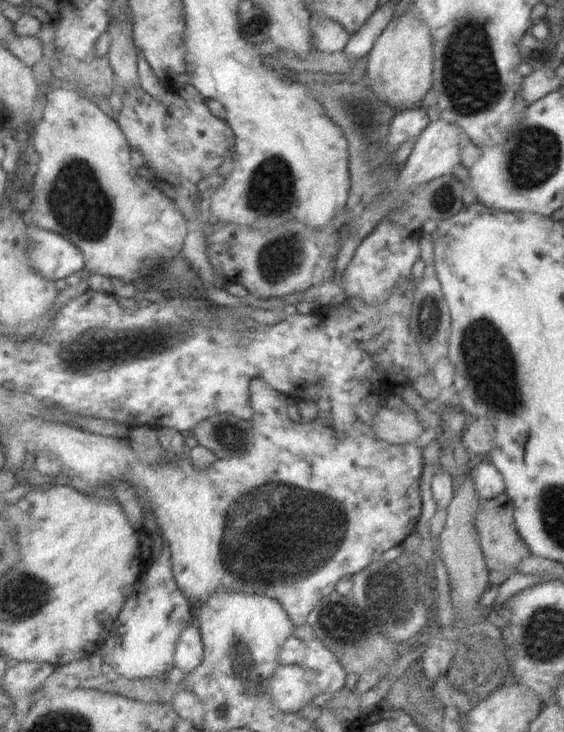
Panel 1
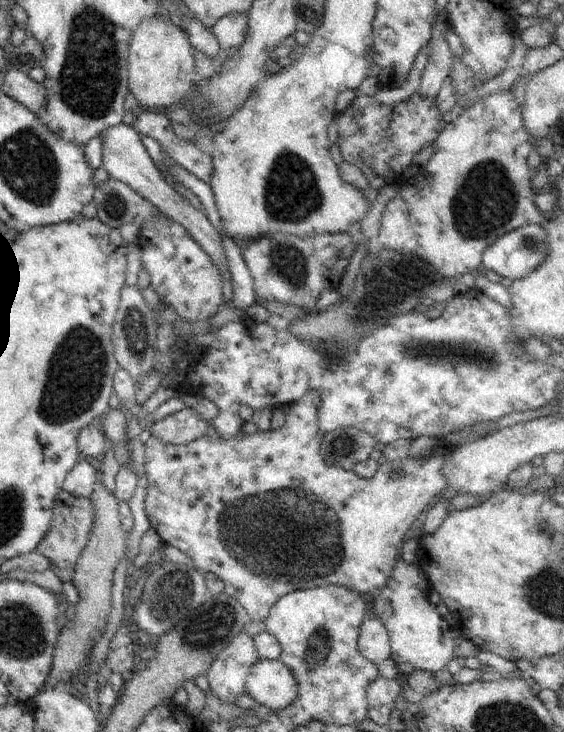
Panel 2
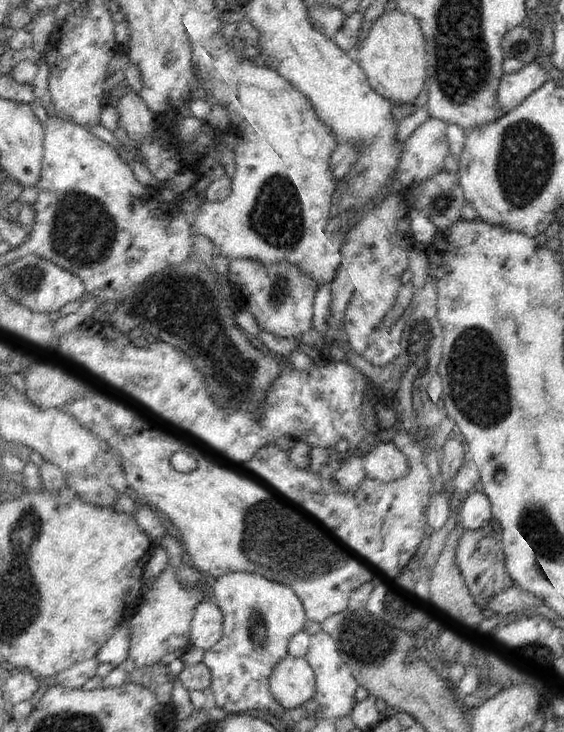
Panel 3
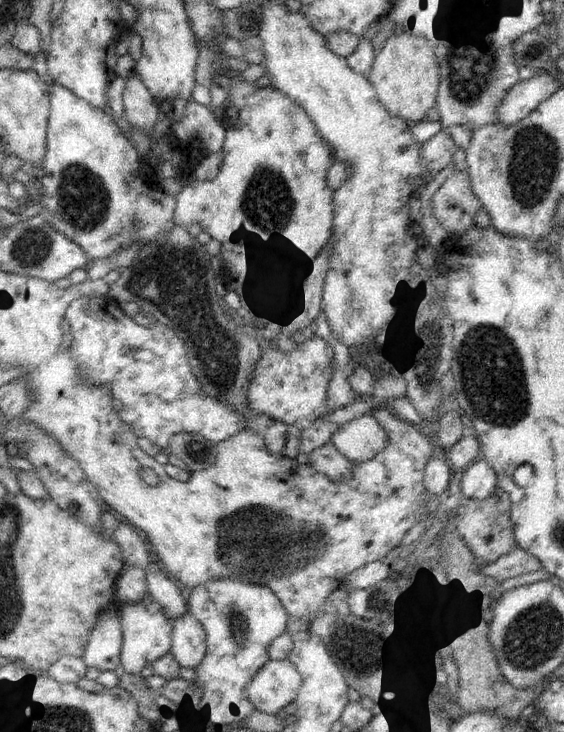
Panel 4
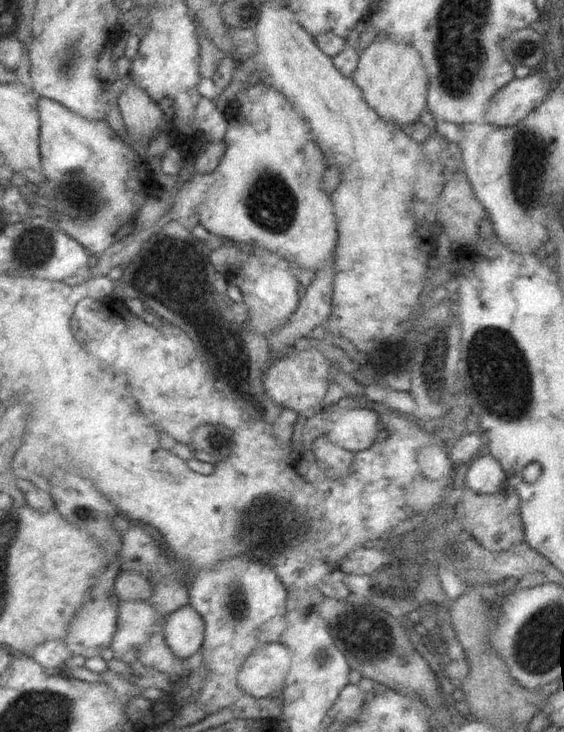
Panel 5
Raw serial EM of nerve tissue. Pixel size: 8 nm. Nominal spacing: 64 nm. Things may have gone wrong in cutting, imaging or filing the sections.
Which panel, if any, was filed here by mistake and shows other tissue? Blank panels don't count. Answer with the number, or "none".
none

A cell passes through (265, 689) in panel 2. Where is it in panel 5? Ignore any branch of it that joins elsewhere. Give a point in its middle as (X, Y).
(267, 670)

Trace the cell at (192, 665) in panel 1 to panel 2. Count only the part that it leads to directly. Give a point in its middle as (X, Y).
(371, 643)

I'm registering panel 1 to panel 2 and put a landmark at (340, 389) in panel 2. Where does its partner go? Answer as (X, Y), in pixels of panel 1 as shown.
(227, 376)

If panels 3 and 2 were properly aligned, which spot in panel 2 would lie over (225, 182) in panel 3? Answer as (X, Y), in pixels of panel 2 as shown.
(345, 162)

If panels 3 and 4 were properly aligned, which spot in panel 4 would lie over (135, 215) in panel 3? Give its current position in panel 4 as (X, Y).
(131, 191)

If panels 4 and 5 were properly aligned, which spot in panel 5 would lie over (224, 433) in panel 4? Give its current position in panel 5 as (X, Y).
(244, 423)

